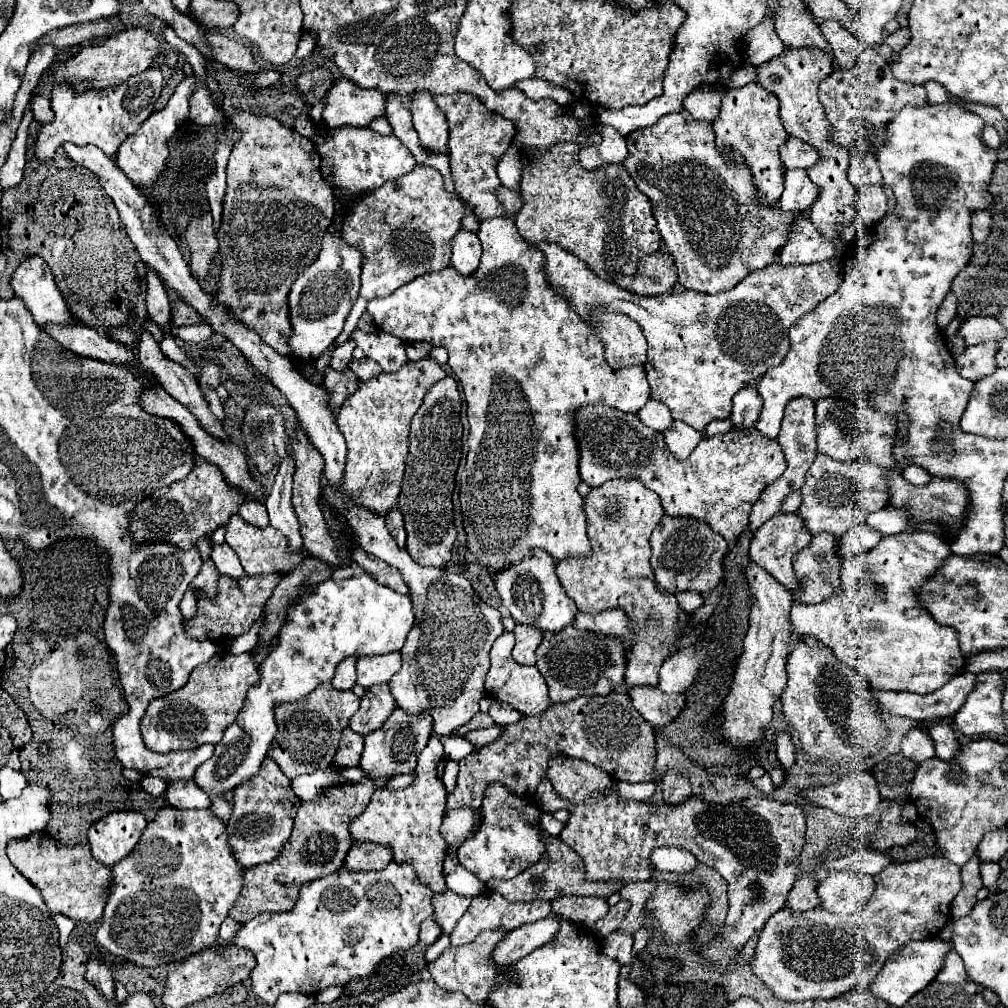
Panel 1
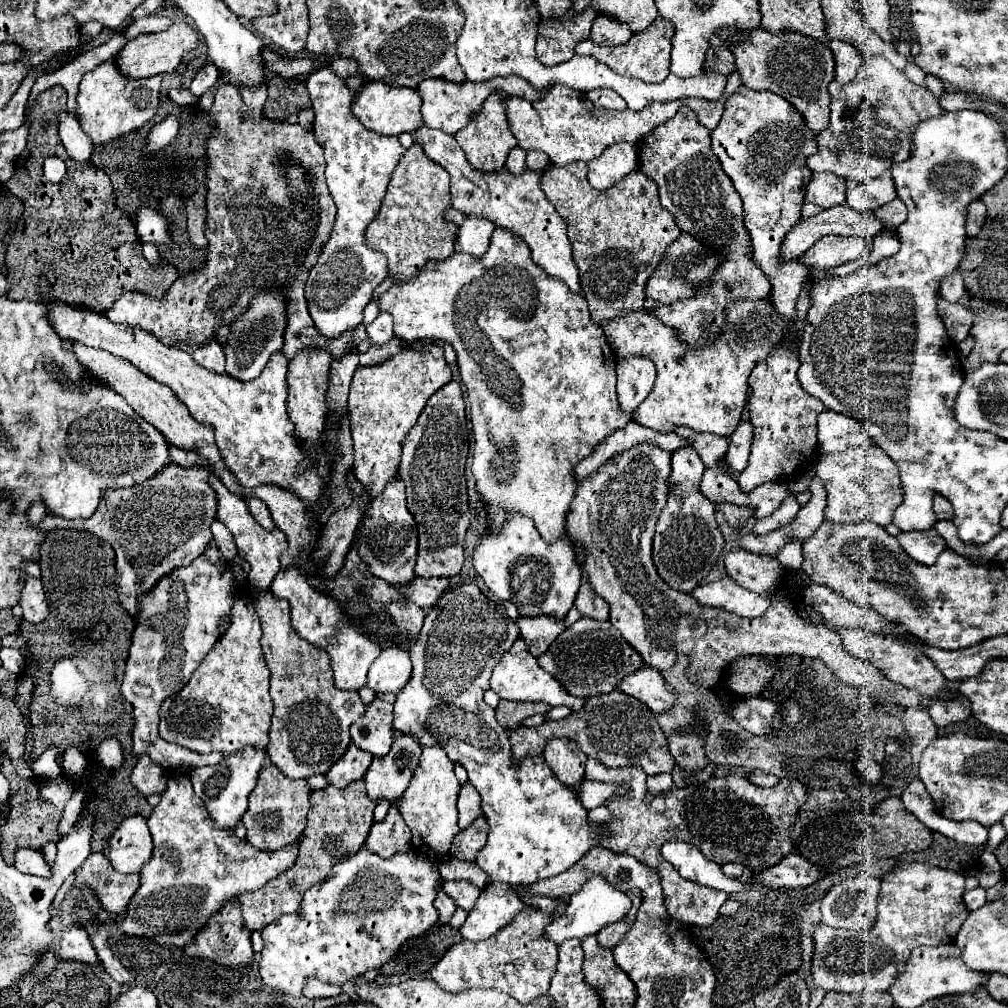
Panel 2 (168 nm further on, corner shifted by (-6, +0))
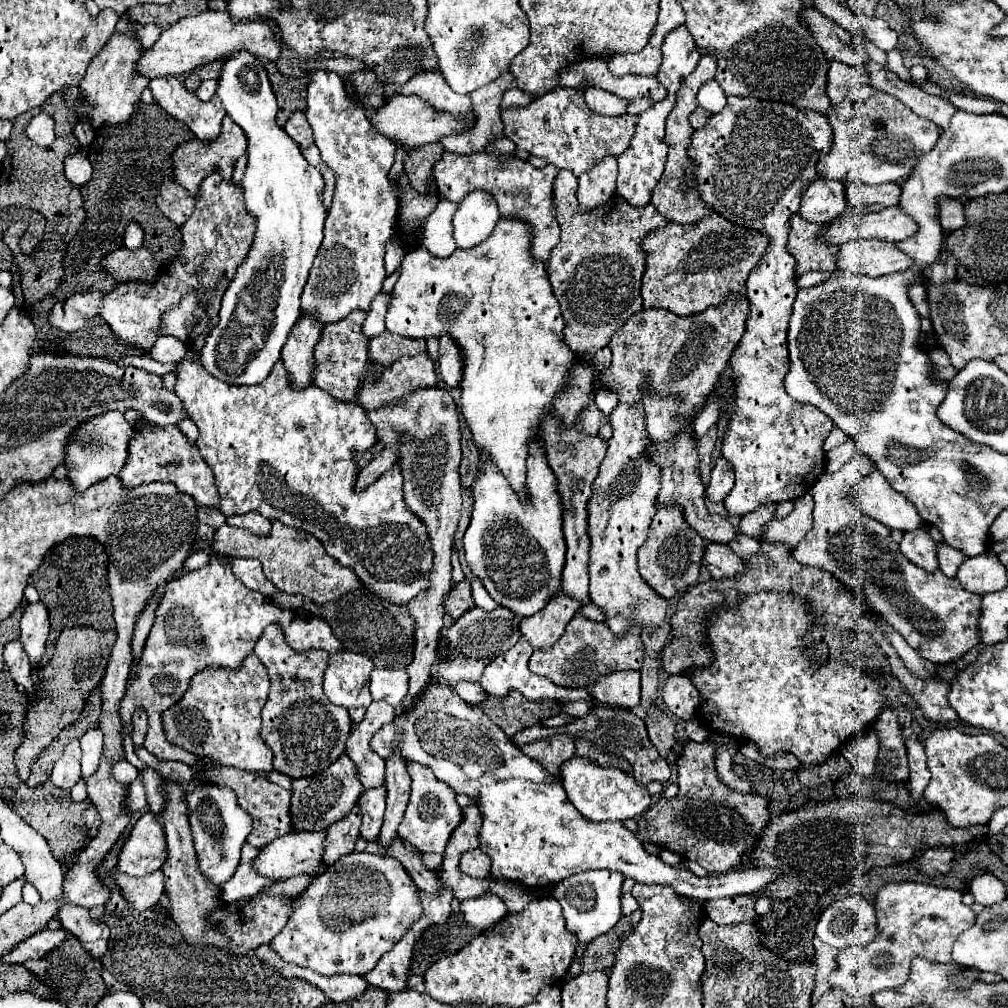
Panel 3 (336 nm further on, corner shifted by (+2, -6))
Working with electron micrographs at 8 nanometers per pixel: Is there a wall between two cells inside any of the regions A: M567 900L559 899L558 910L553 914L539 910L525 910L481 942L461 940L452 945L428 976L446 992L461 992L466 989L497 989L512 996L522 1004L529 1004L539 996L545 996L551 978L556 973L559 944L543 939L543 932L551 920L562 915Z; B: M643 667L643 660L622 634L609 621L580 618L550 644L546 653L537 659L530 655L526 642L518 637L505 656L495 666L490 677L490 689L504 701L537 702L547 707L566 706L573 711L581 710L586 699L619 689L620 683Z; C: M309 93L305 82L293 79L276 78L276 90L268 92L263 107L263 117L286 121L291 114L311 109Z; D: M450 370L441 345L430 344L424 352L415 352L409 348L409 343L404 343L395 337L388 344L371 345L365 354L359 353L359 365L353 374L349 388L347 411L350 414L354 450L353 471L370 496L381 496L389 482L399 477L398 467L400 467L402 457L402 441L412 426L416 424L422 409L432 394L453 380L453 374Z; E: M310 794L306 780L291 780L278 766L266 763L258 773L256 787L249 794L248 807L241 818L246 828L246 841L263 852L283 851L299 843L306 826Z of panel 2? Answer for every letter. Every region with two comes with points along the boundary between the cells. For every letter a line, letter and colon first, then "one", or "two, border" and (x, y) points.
A: one
B: two, border (537, 659), (537, 663), (570, 694), (585, 699)
C: one
D: two, border (408, 347), (378, 365), (359, 365)
E: one

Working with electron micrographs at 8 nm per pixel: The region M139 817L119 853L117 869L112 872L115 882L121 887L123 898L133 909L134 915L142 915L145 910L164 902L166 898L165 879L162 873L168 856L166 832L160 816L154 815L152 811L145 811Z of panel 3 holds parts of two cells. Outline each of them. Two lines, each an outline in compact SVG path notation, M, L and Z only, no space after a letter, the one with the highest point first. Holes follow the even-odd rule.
M145 811L139 817L117 860L117 871L135 877L162 870L168 856L166 832L160 816Z
M117 869L112 873L115 882L121 887L123 898L133 909L132 914L142 915L148 908L164 902L166 889L162 870L156 870L142 877L129 876Z

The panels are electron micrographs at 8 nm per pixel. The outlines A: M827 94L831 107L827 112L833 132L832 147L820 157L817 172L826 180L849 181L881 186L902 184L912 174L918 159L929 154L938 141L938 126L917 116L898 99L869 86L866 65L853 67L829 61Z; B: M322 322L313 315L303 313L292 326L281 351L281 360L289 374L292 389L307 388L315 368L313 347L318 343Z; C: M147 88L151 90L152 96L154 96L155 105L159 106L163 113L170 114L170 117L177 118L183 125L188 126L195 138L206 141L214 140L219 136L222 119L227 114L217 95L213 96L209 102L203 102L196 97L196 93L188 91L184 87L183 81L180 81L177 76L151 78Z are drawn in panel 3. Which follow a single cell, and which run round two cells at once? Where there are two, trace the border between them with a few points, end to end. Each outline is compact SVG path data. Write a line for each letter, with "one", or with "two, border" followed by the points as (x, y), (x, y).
A: two, border (868, 85), (864, 84), (855, 87), (840, 102), (832, 106)
B: one
C: one

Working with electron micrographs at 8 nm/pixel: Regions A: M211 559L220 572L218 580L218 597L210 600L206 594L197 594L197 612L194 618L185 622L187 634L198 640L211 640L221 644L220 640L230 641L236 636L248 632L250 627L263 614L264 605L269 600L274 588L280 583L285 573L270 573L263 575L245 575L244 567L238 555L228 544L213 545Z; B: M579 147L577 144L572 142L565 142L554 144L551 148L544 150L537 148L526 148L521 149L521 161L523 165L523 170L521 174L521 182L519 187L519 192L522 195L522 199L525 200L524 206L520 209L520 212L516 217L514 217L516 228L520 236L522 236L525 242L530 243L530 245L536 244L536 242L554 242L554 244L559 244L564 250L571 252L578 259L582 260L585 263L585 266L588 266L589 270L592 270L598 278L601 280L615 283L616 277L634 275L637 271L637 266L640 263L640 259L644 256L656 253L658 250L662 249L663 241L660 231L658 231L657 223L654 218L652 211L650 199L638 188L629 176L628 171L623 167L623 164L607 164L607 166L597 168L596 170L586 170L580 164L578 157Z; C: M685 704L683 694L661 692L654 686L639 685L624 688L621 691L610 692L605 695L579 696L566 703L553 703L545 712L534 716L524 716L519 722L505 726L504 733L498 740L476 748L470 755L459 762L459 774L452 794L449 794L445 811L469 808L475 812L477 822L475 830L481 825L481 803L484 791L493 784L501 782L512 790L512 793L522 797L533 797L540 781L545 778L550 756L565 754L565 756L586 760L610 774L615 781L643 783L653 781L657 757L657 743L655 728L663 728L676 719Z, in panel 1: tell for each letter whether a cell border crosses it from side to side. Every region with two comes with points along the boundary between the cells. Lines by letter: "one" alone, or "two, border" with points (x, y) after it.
A: two, border (220, 575), (226, 575), (231, 579), (240, 579), (245, 575)
B: one
C: two, border (623, 690), (631, 700), (633, 707), (654, 728)

